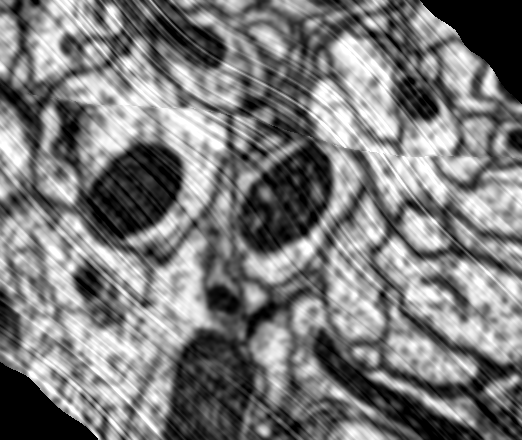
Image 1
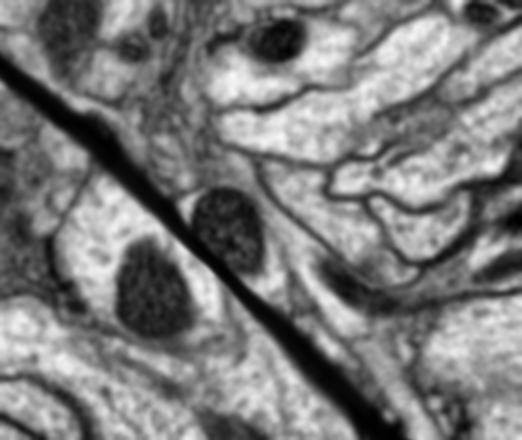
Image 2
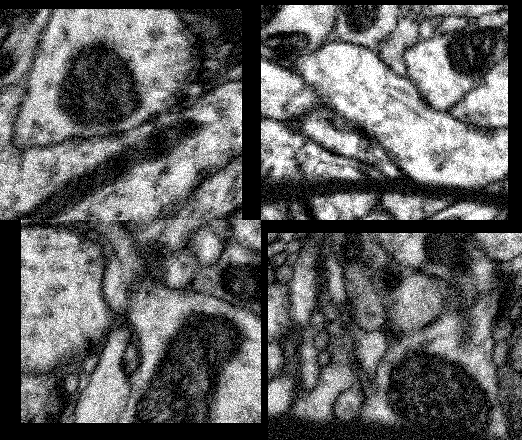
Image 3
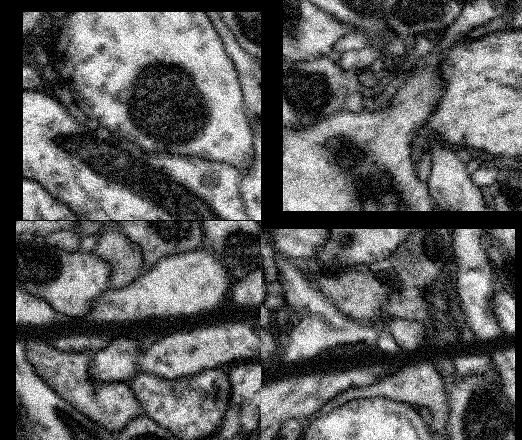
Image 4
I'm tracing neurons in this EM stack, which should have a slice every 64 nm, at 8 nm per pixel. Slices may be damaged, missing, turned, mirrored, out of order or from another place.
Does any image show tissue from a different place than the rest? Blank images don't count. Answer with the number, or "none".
none

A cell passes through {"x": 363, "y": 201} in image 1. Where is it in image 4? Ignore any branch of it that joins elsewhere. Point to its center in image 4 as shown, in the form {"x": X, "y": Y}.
{"x": 113, "y": 405}

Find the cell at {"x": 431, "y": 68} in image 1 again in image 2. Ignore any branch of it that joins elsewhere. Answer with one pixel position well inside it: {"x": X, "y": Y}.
{"x": 282, "y": 13}

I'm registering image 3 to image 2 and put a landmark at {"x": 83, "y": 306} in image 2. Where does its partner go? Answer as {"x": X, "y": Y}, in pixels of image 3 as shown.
{"x": 175, "y": 97}

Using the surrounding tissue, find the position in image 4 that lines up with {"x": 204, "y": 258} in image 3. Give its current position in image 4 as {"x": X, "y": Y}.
{"x": 350, "y": 69}

